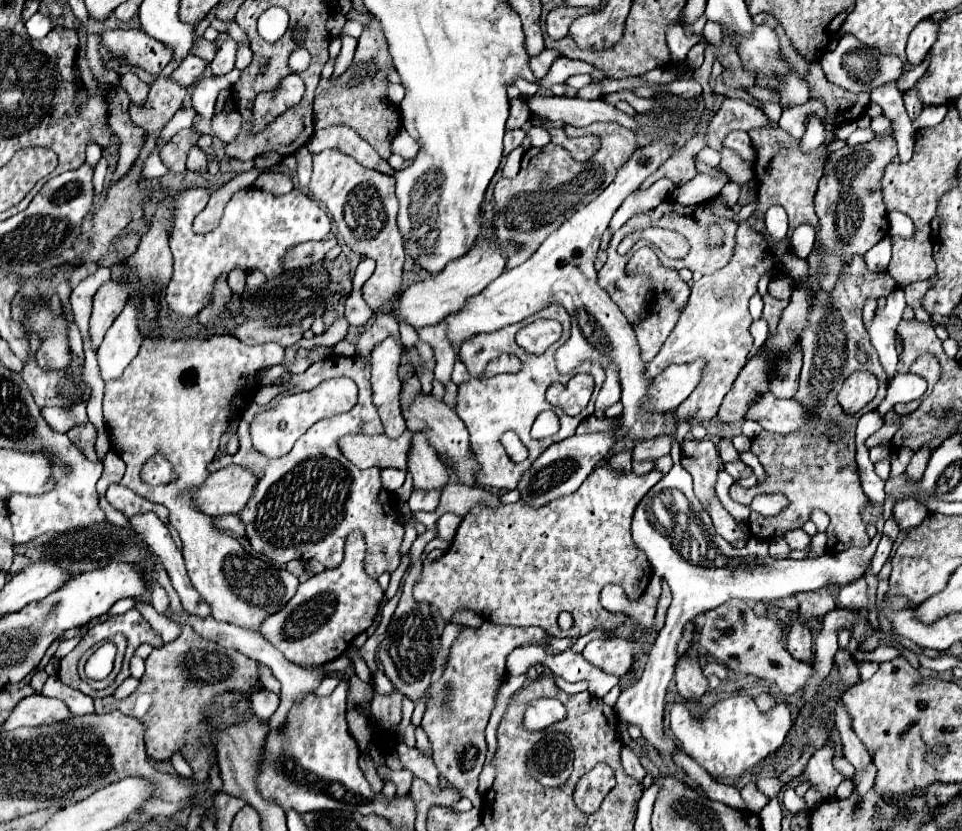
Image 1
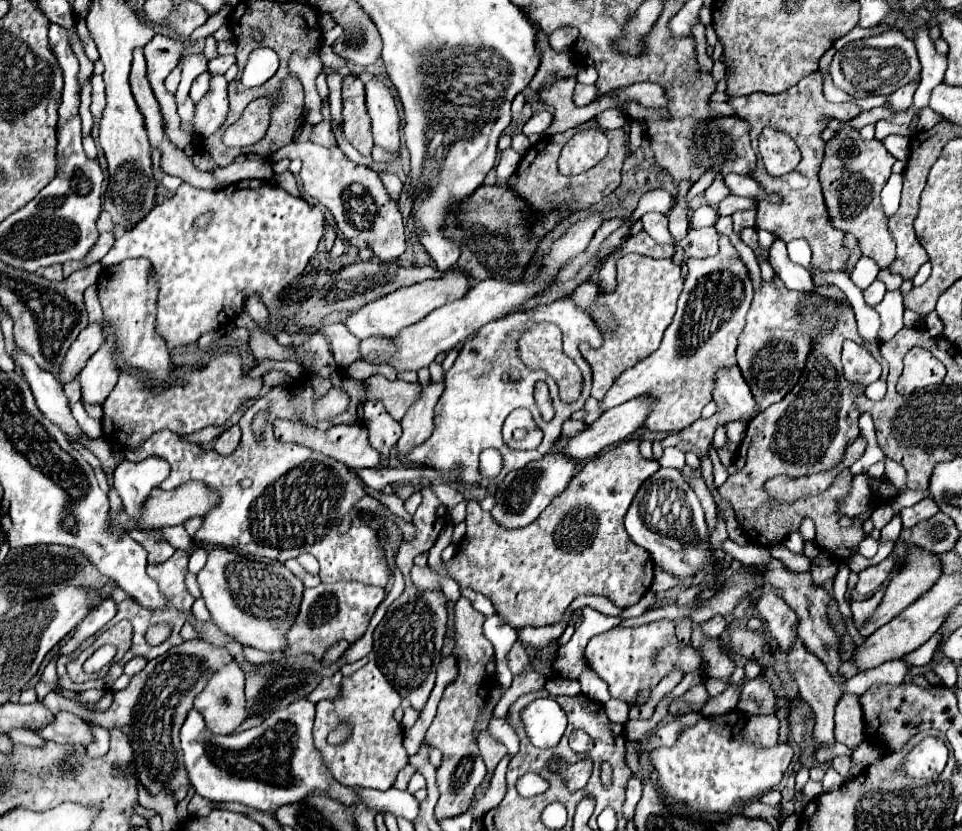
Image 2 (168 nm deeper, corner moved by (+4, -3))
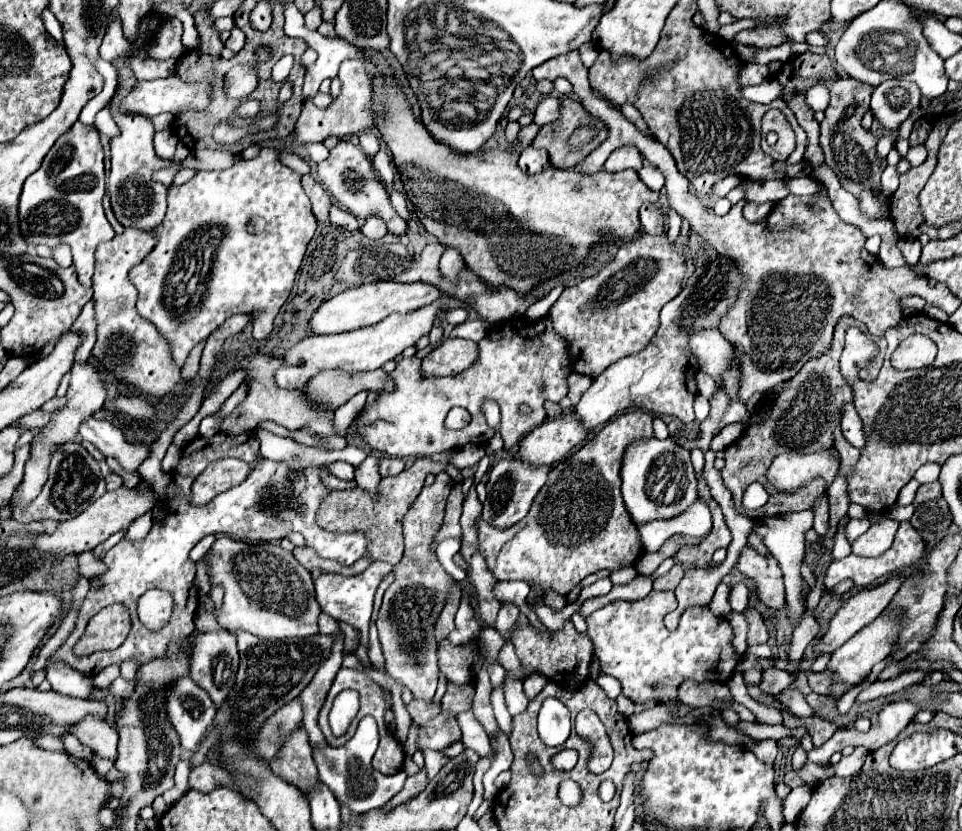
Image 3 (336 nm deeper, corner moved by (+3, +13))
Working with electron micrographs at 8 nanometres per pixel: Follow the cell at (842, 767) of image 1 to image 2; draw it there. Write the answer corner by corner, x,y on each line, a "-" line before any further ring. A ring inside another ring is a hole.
833,742
833,744
829,744
829,746
815,748
815,752
813,752
813,756
815,756
815,760
817,760
819,764
825,764
825,762
837,758
837,756
843,756
843,754
851,754
851,752
849,752
849,748
845,748
845,746
839,744
839,742

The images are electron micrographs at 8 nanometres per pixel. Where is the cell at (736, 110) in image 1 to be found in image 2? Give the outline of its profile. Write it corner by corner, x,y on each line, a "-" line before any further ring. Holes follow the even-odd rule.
719,172
716,175
715,181
704,192
705,199
710,206
718,206
729,194
730,190
724,185
722,176

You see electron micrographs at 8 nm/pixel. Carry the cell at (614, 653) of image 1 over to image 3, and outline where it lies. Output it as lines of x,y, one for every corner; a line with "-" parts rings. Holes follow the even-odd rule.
650,592
646,598
636,602
612,602
606,608
600,608
586,620
588,636
594,644
594,656
600,660
600,668
604,674
614,676
622,684
622,694
636,704
646,702
662,702
670,710
678,704
676,686
684,680
712,680
712,682
726,682
736,668
740,656
732,648
732,628
726,618
714,616
708,608
690,608
682,614
680,624
674,632
664,626
664,616
676,608
674,592

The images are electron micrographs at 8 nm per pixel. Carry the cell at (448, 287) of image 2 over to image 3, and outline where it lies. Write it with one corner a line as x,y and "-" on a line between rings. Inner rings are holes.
374,282
374,284
362,284
356,288
346,288
344,292
336,294
334,298
326,300
318,306
310,320
310,328
314,334
338,334
338,332
350,332
356,328
372,326
382,322
392,312
410,312
414,308
420,308
422,304
430,304
440,296
440,290
428,282

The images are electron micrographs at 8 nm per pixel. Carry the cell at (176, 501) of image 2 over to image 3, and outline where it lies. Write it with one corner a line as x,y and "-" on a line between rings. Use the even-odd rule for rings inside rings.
120,486
118,490
106,492
104,496
100,496
96,502
92,502
74,520
60,522
58,528
56,528
56,532
38,536
36,538
36,548
40,552
54,552
58,556
64,556
64,554
70,554
70,552
80,554
80,552
86,552
86,550
94,550
108,536
112,536
112,534
128,528
136,518
140,518
142,514
150,512
152,506
154,506
154,492
150,488
148,490
140,490
138,486
134,486
134,488

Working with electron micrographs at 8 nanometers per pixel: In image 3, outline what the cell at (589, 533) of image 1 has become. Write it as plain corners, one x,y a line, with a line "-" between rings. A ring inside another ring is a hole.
624,412
608,422
592,440
588,440
576,454
558,462
544,488
534,498
534,504
526,518
516,522
510,528
494,528
482,516
478,516
478,550
486,558
488,570
496,580
524,580
528,582
538,596
536,602
544,596
546,590
554,590
558,594
570,592
576,584
580,584
588,574
598,570
620,570
622,566
634,566
638,558
644,554
642,538
638,534
636,524
624,508
624,500
620,494
620,470
626,448
636,440
648,440
652,434
652,414
648,412

